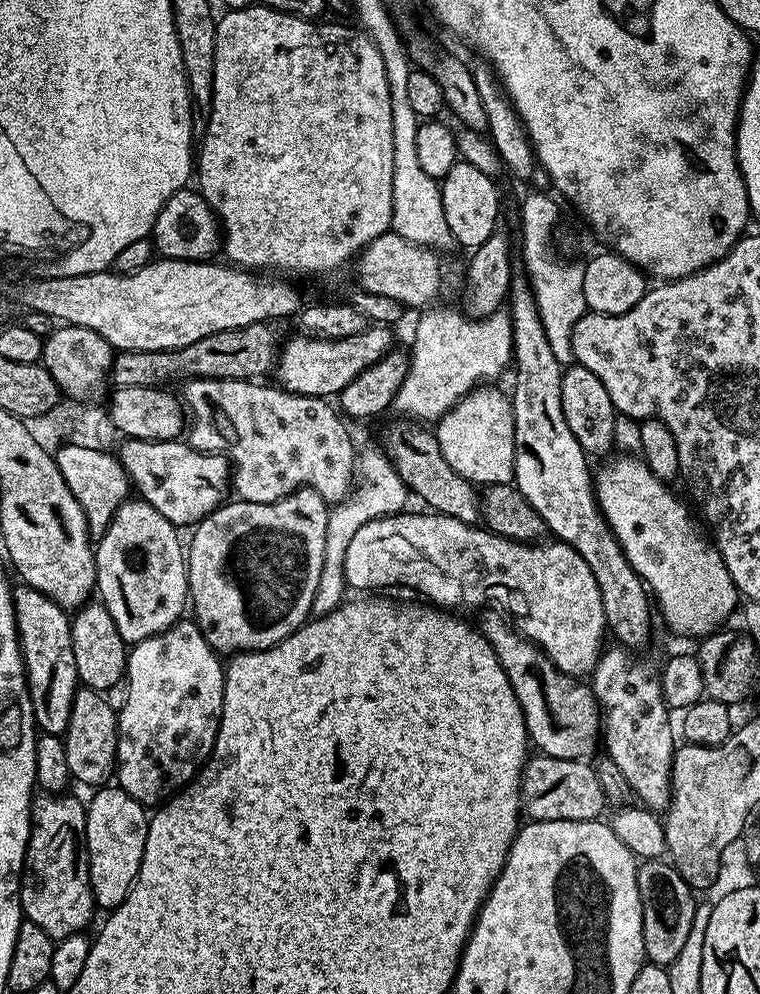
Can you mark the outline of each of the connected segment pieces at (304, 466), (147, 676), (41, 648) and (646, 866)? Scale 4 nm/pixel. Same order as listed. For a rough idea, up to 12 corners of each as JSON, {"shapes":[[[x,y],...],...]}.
{"shapes":[[[189,379],[187,443],[248,504],[352,491],[358,448],[319,396]],[[184,618],[128,649],[115,783],[156,806],[204,767],[224,670]],[[13,591],[37,729],[63,737],[78,687],[69,613]],[[667,859],[636,869],[644,955],[670,965],[698,900]]]}

